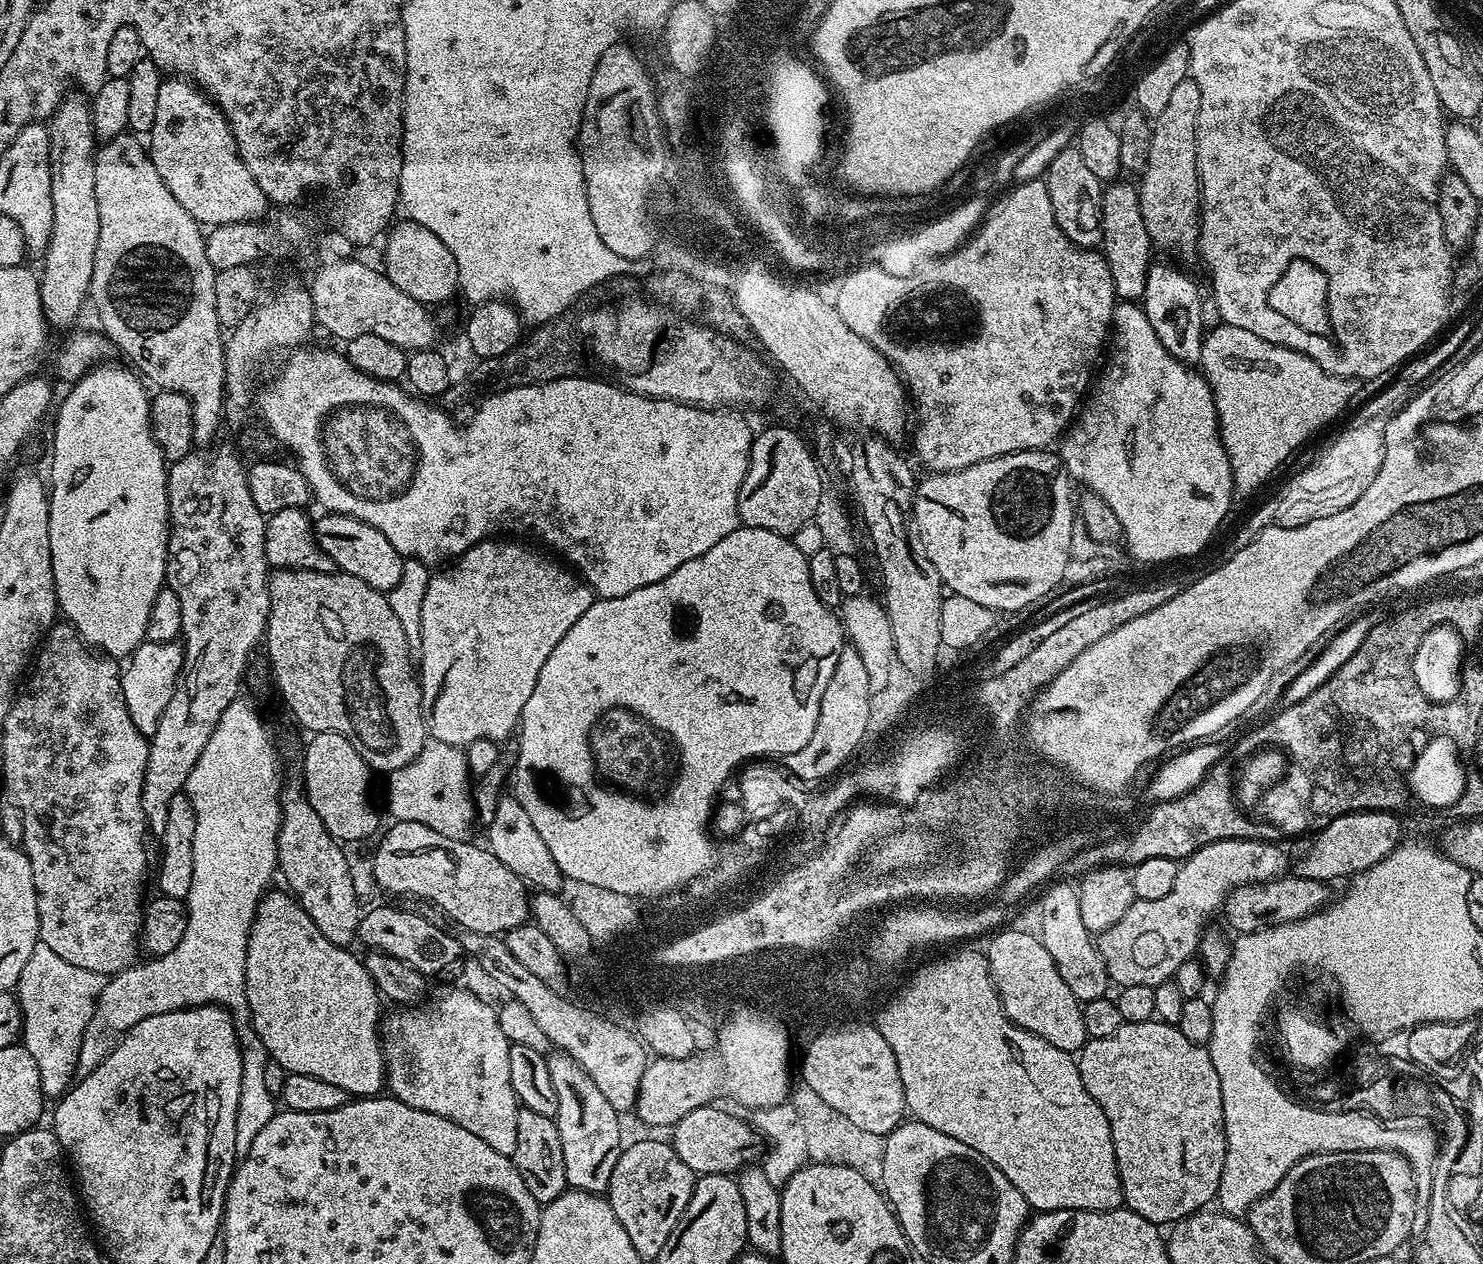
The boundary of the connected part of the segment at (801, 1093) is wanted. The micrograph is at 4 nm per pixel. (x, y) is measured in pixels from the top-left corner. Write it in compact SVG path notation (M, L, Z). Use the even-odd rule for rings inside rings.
M806 1086L793 1091L790 1102L798 1110L799 1123L804 1126L804 1136L808 1136L808 1148L812 1148L812 1156L820 1156L820 1164L841 1164L858 1170L867 1180L879 1181L882 1174L882 1158L884 1157L884 1137L870 1134L870 1130L862 1130L842 1118L838 1110L830 1110L814 1090Z

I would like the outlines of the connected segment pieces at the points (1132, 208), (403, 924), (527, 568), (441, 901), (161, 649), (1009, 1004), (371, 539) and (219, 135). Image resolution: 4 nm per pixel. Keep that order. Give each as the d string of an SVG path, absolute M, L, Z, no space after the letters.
M1109 183L1100 198L1102 255L1106 266L1110 266L1110 278L1114 282L1117 297L1124 302L1136 302L1143 297L1146 290L1148 265L1153 263L1154 249L1150 234L1146 234L1146 222L1142 222L1142 206L1137 185L1120 183Z
M372 908L369 912L367 909L360 918L358 940L365 944L365 949L398 958L426 978L432 978L435 972L450 967L462 956L460 941L455 935L451 936L446 929L416 912L403 912L400 908Z
M489 538L478 542L470 550L466 550L459 558L447 565L445 572L429 575L426 586L426 598L422 598L422 634L420 635L420 647L418 649L418 679L420 681L420 693L422 694L422 706L424 707L424 718L426 721L426 732L432 740L446 742L450 746L463 749L480 740L491 740L493 742L504 742L517 731L522 706L526 706L526 698L530 698L534 690L534 682L538 682L538 674L542 674L542 666L546 666L546 658L562 642L566 630L590 610L594 599L594 593L590 585L584 583L583 579L575 571L569 570L563 563L557 562L551 555L543 556L524 544L515 544L515 539L496 540L500 538Z
M395 821L393 828L379 837L372 876L380 888L392 896L414 896L442 908L467 932L500 936L530 920L530 888L518 874L506 870L487 847L455 840L422 826L422 822Z
M145 642L136 647L135 652L127 657L120 674L120 689L122 698L126 702L126 710L134 722L134 726L146 738L151 738L156 733L162 710L170 706L170 698L174 698L176 683L180 681L180 674L184 671L184 650L179 643L154 644Z
M1005 927L991 937L988 951L988 969L996 989L1000 992L1002 1010L1022 1030L1058 1046L1058 1050L1079 1053L1089 1041L1086 1034L1086 1022L1082 1022L1084 1013L1081 1001L1070 994L1070 986L1062 982L1050 950L1041 942L1035 931L1019 932L1016 928Z
M337 512L320 515L324 516L315 517L314 520L316 545L326 554L330 554L339 571L350 574L354 578L362 578L366 586L385 594L394 590L394 586L398 586L398 578L402 578L405 557L401 556L398 550L394 550L394 546L390 546L382 530L358 518L350 518Z
M175 74L161 79L154 124L146 133L146 151L166 182L166 190L202 226L250 224L269 215L269 198L240 157L222 110L191 80Z

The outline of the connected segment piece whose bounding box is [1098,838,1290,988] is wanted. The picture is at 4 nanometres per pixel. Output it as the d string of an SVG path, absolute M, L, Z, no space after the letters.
M1271 839L1263 840L1223 840L1210 846L1202 846L1193 856L1180 864L1178 878L1174 878L1174 890L1166 894L1166 898L1153 900L1137 900L1132 903L1130 910L1110 930L1099 933L1098 947L1106 962L1109 981L1113 985L1150 986L1167 984L1172 976L1188 959L1197 955L1202 937L1205 935L1204 920L1219 913L1224 907L1224 901L1233 888L1241 884L1261 884L1263 880L1274 880L1289 871L1290 861L1283 847L1278 843L1271 844Z

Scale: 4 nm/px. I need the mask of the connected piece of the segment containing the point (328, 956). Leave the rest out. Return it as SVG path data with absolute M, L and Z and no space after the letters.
M275 890L265 892L264 897L258 902L258 910L254 914L254 922L250 926L248 949L246 950L246 982L244 983L244 989L246 990L248 1008L252 1011L252 1029L256 1031L258 1038L263 1042L264 1049L268 1052L269 1057L278 1061L284 1067L285 1072L322 1078L322 1082L334 1082L334 1086L338 1086L352 1098L375 1096L386 1084L384 1045L380 1042L380 1022L382 1019L380 1004L382 1005L382 997L377 992L363 959L359 955L356 957L354 953L348 952L352 950L347 947L330 942L330 938L326 938L326 934L322 934L322 930L318 930L318 926L314 926L310 914L306 914L306 910L300 905L300 901L287 891L284 892L275 892Z

